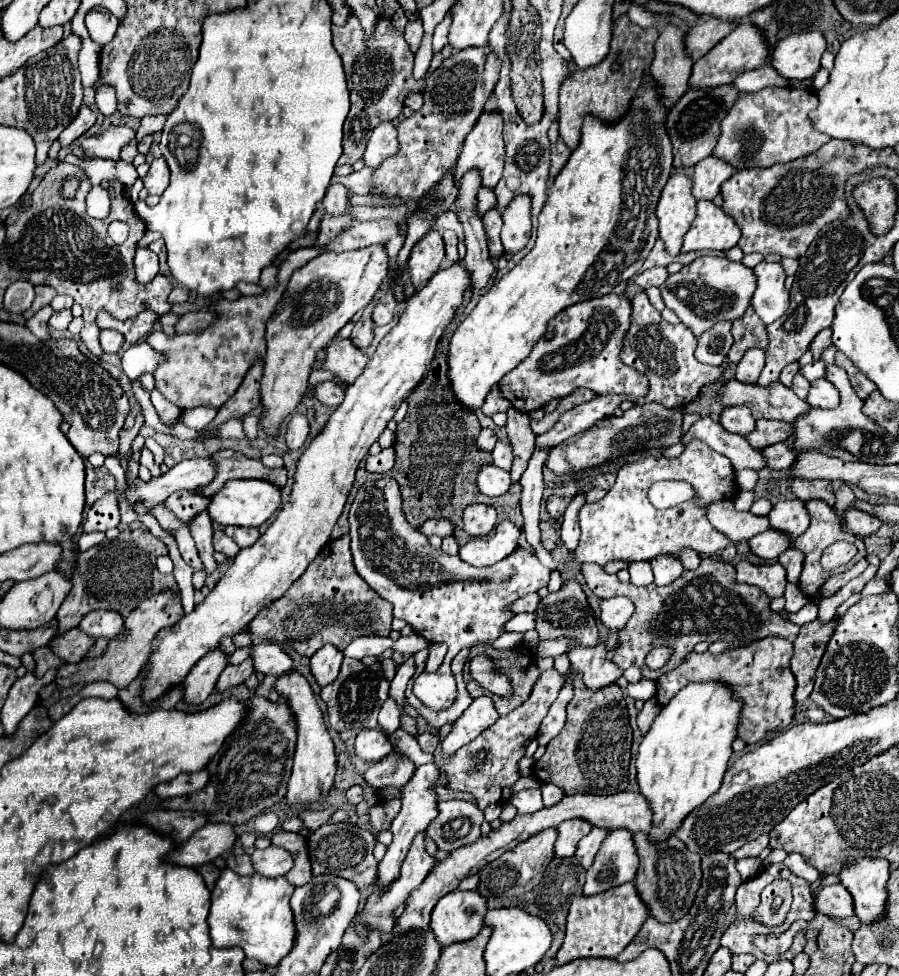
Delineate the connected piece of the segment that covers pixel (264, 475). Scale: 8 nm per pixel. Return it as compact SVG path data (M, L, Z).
M222 450L218 454L212 456L218 464L218 474L212 480L212 484L208 484L206 488L198 490L204 496L212 496L212 492L216 492L216 488L222 488L226 480L232 478L254 478L254 480L266 480L278 488L284 488L284 480L286 480L286 468L266 468L260 460L252 460L242 456L236 450Z

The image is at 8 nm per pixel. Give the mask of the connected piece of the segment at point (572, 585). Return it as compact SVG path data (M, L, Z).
M568 580L558 592L548 594L540 600L540 604L534 610L536 614L536 632L540 638L562 638L562 636L574 636L582 646L596 646L598 644L598 628L594 614L586 602L586 594L578 580Z

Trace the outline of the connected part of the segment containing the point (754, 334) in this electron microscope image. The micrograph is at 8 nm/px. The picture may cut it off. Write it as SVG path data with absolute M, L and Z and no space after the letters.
M746 308L746 314L738 320L734 320L732 336L734 336L734 346L728 352L728 358L732 362L738 362L744 356L744 352L750 348L756 348L756 346L766 348L768 346L766 326L752 308Z

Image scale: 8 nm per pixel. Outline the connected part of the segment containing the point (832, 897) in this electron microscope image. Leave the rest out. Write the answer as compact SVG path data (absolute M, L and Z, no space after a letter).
M840 884L822 886L814 896L814 910L830 918L850 918L854 916L852 896Z

